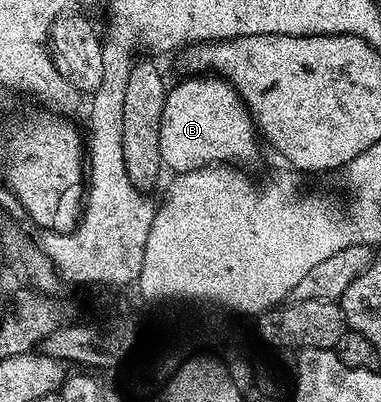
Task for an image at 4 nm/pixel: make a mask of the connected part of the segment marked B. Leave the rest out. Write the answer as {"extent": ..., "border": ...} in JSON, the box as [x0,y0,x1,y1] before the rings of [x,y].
{"extent":[158,74,258,174],"border":[[[192,74],[184,79],[188,80],[169,87],[166,106],[162,110],[162,130],[158,138],[161,165],[167,171],[169,168],[172,174],[179,174],[221,162],[231,162],[236,166],[250,163],[256,156],[258,129],[236,88],[215,74]]]}

